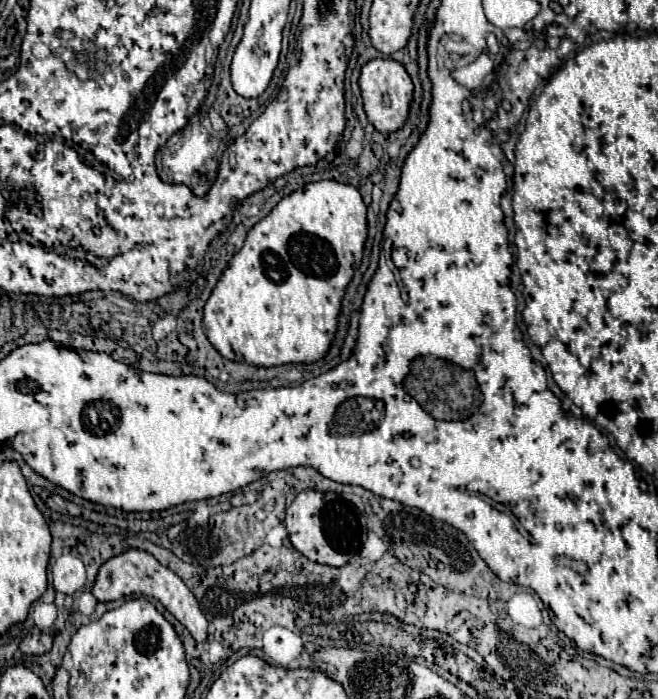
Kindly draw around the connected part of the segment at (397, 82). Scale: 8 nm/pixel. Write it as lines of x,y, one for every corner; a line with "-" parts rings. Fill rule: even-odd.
373,59
373,61
365,63
361,67
361,75
359,75
359,89
361,89
361,99
363,99
367,121
377,131
389,133
389,131
397,131
403,125
403,121
409,113
413,83
401,63
397,63
393,59

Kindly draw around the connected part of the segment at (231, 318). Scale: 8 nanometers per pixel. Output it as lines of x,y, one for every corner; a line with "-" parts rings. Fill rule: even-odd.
317,181
283,197
265,219
249,229
245,245
217,279
217,285
203,307
207,339
225,359
259,367
313,363
321,359
333,341
341,299
361,261
365,239
367,207
353,185

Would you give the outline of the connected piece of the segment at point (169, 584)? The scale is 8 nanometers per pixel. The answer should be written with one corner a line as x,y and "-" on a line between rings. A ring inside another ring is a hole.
127,549
121,555
111,557
99,567
95,585
91,593
97,597
97,601
115,601
131,593
141,593
147,597
157,599
177,621
181,621
189,633
195,637
195,641
207,639
207,619
201,613
201,607
193,593
187,589
181,577
177,577
169,567
161,565
151,553
141,551
141,549

